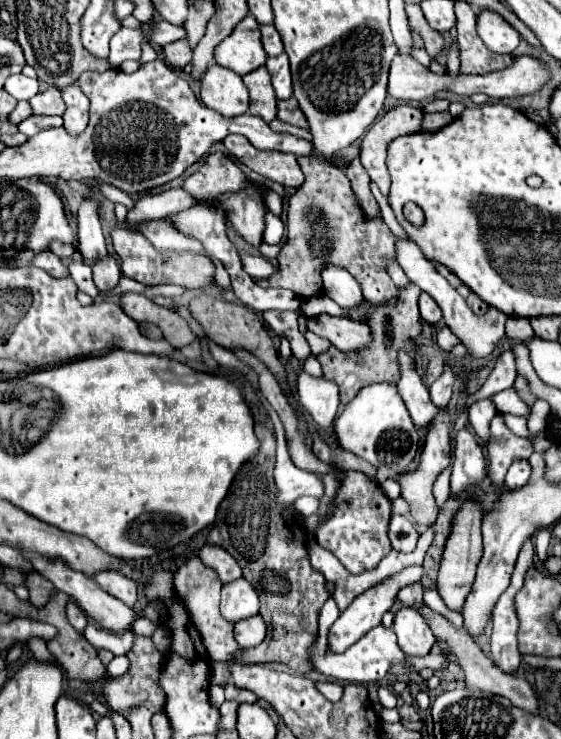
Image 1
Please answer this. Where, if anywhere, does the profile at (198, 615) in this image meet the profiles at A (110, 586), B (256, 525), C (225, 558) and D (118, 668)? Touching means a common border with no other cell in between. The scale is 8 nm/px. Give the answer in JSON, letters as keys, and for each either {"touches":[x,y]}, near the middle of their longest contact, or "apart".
{"A":"apart","B":{"touches":[234,653]},"C":{"touches":[210,569]},"D":"apart"}

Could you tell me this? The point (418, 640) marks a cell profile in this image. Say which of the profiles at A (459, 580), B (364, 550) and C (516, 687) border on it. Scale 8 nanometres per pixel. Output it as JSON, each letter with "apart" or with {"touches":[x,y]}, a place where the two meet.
{"A":"apart","B":"apart","C":{"touches":[427,623]}}

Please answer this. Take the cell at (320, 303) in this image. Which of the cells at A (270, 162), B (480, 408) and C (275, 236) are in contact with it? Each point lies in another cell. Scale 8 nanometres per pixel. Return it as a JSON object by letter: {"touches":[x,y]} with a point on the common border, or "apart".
{"A":"apart","B":"apart","C":"apart"}

